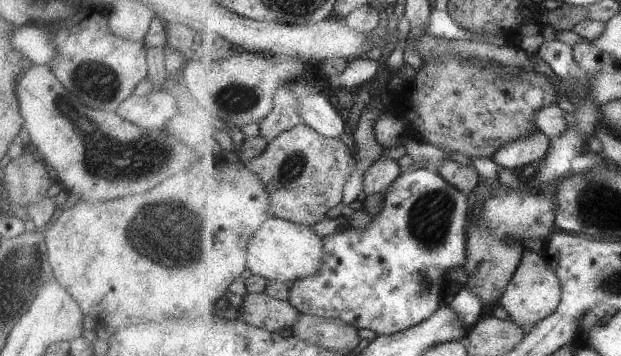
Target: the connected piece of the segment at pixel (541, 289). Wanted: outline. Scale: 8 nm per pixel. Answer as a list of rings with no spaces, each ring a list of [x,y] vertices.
[[[526,248],[519,268],[515,271],[513,280],[498,304],[519,326],[528,329],[551,316],[559,308],[562,300],[563,286],[562,281],[559,280],[558,270],[539,252]]]

